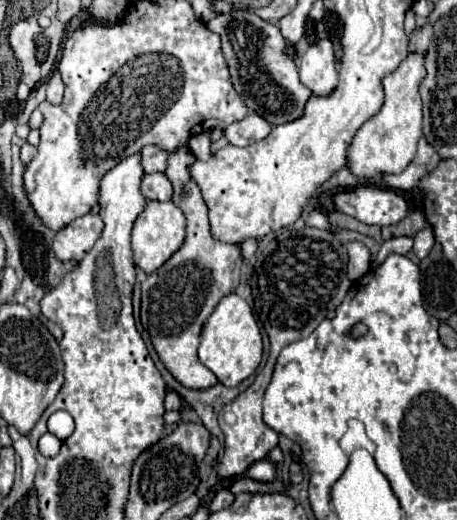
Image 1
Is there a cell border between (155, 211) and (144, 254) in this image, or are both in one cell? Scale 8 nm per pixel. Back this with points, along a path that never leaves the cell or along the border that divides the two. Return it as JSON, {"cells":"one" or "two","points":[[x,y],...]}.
{"cells":"one","points":[[142,245]]}

